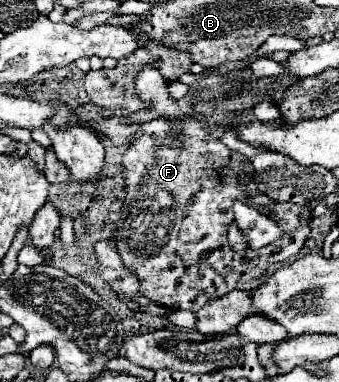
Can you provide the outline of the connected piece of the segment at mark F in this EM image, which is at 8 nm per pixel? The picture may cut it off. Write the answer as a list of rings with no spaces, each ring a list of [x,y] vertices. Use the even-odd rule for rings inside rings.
[[[143,65],[141,71],[135,73],[135,95],[147,105],[147,113],[169,117],[173,125],[179,125],[179,139],[185,145],[179,149],[161,145],[153,135],[139,135],[129,143],[123,155],[127,195],[113,235],[125,267],[141,275],[141,293],[145,297],[169,309],[197,311],[209,299],[233,291],[239,281],[247,283],[261,277],[269,265],[293,257],[305,245],[311,211],[305,205],[275,203],[257,191],[251,181],[249,191],[255,197],[253,203],[273,207],[277,225],[285,229],[285,235],[257,251],[233,251],[227,243],[227,227],[233,221],[233,199],[253,205],[237,187],[237,175],[243,171],[241,161],[247,157],[227,149],[221,141],[211,139],[197,117],[185,115],[179,101],[169,97],[167,81],[155,67]]]

